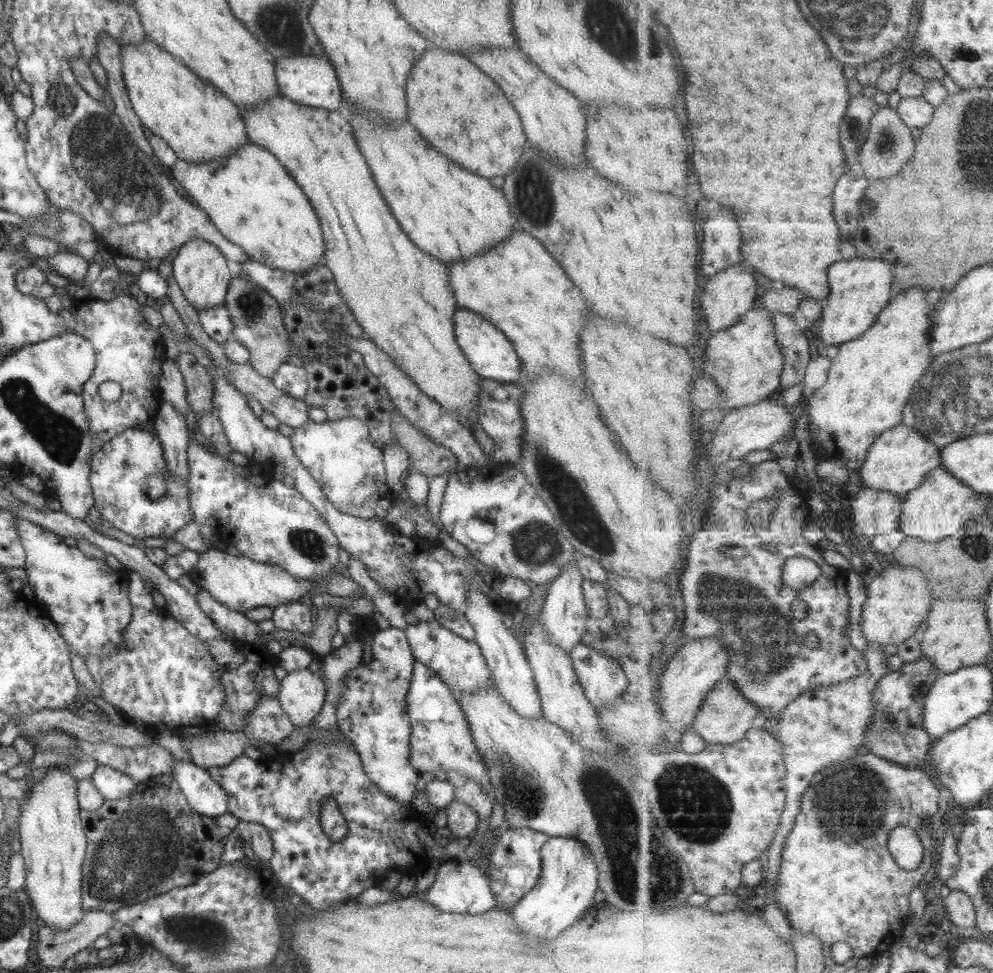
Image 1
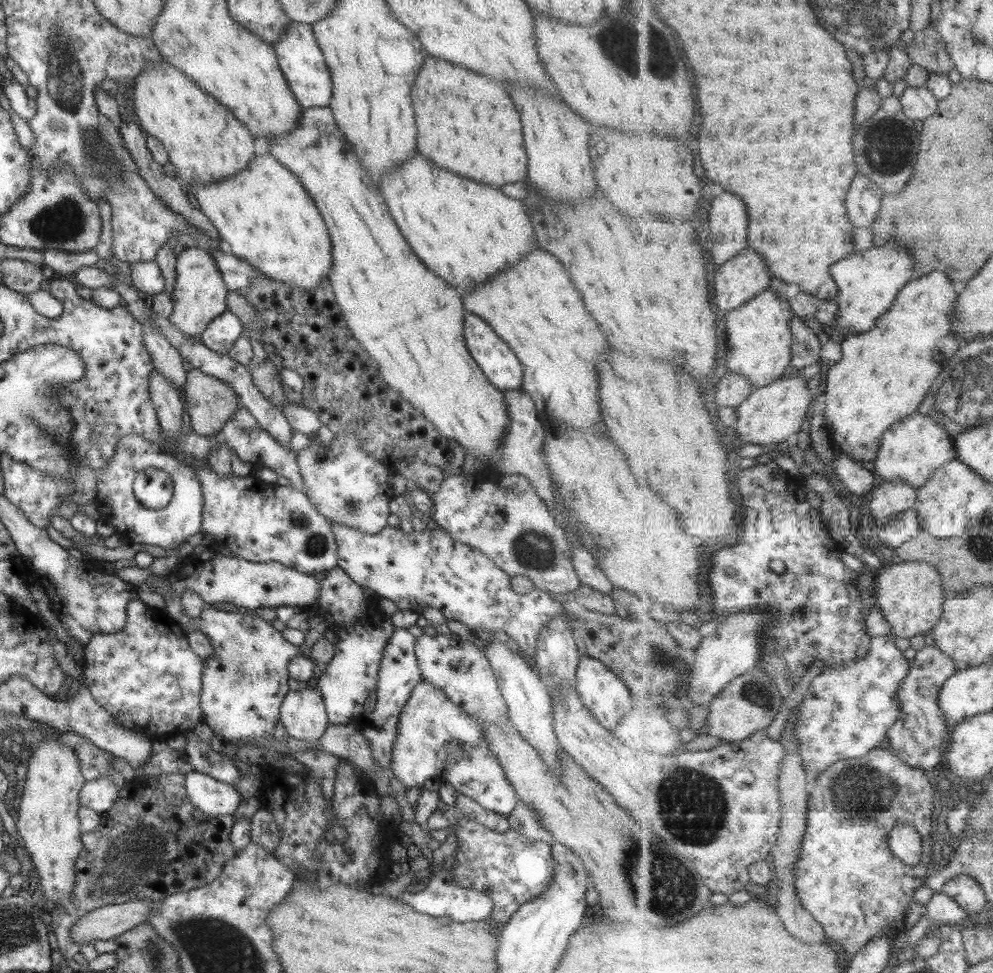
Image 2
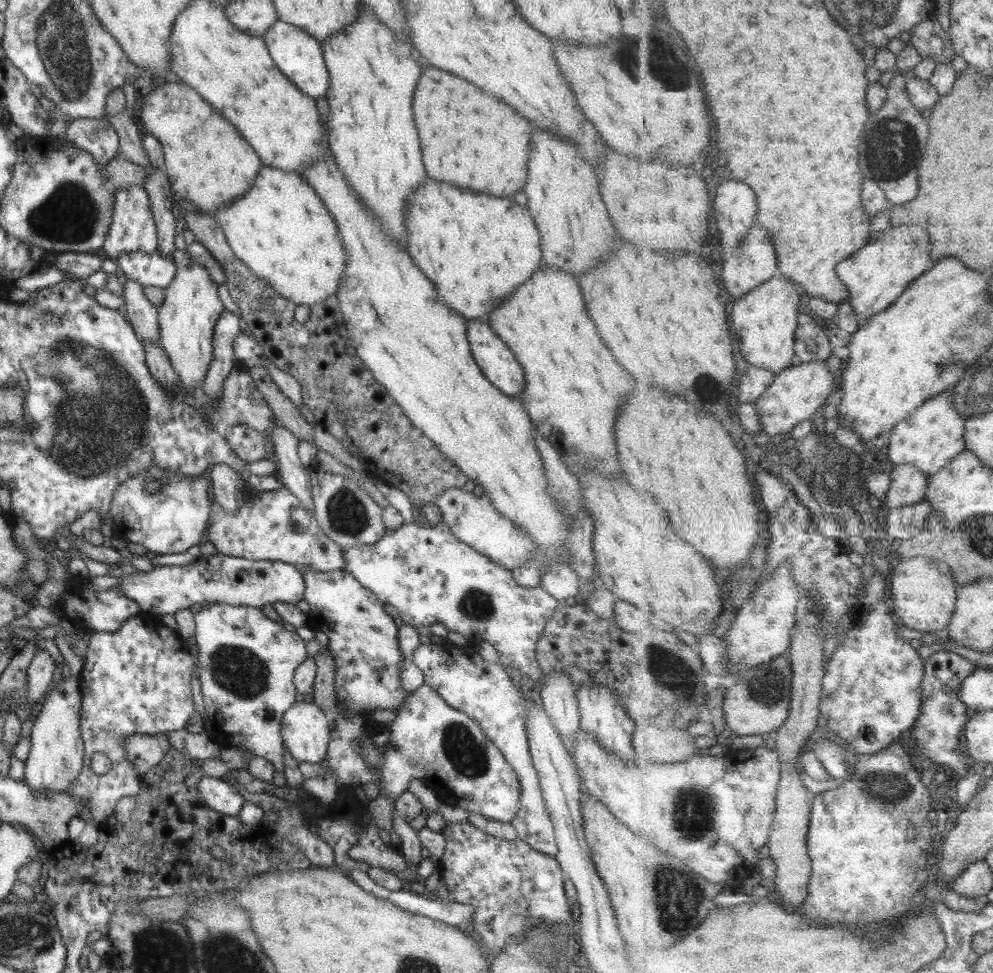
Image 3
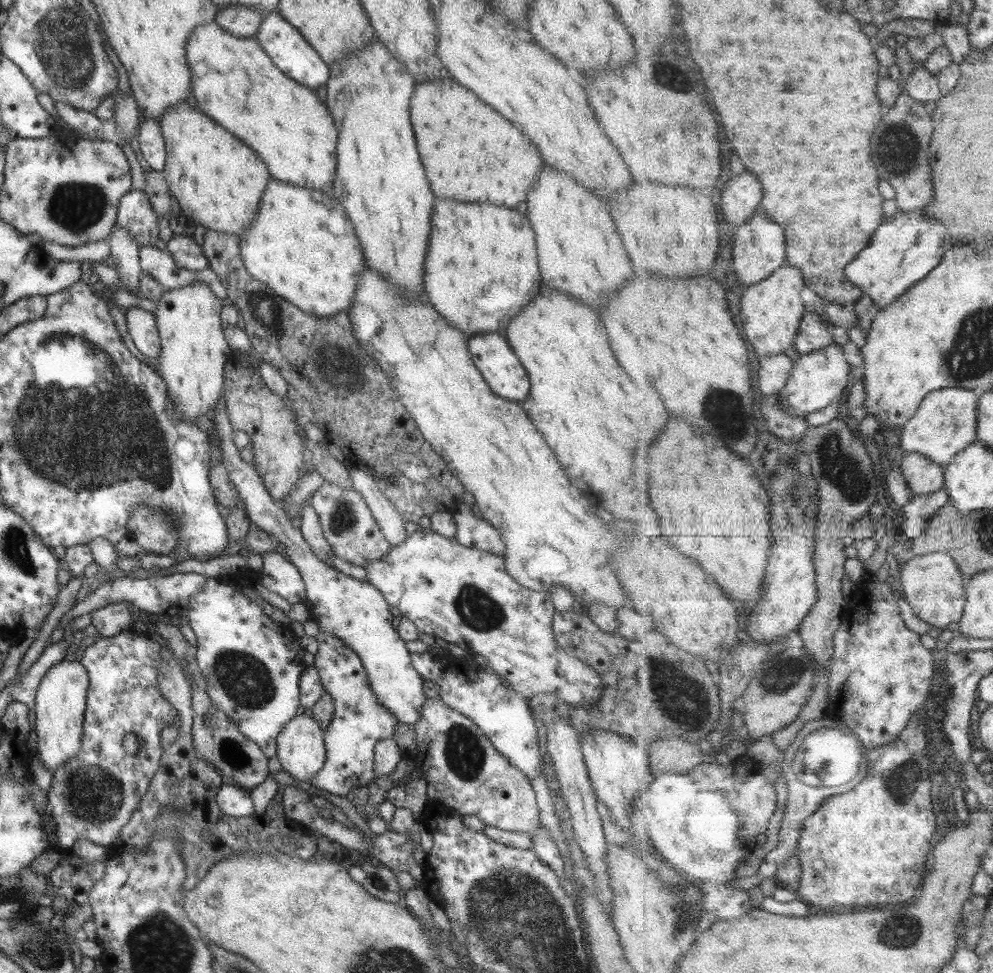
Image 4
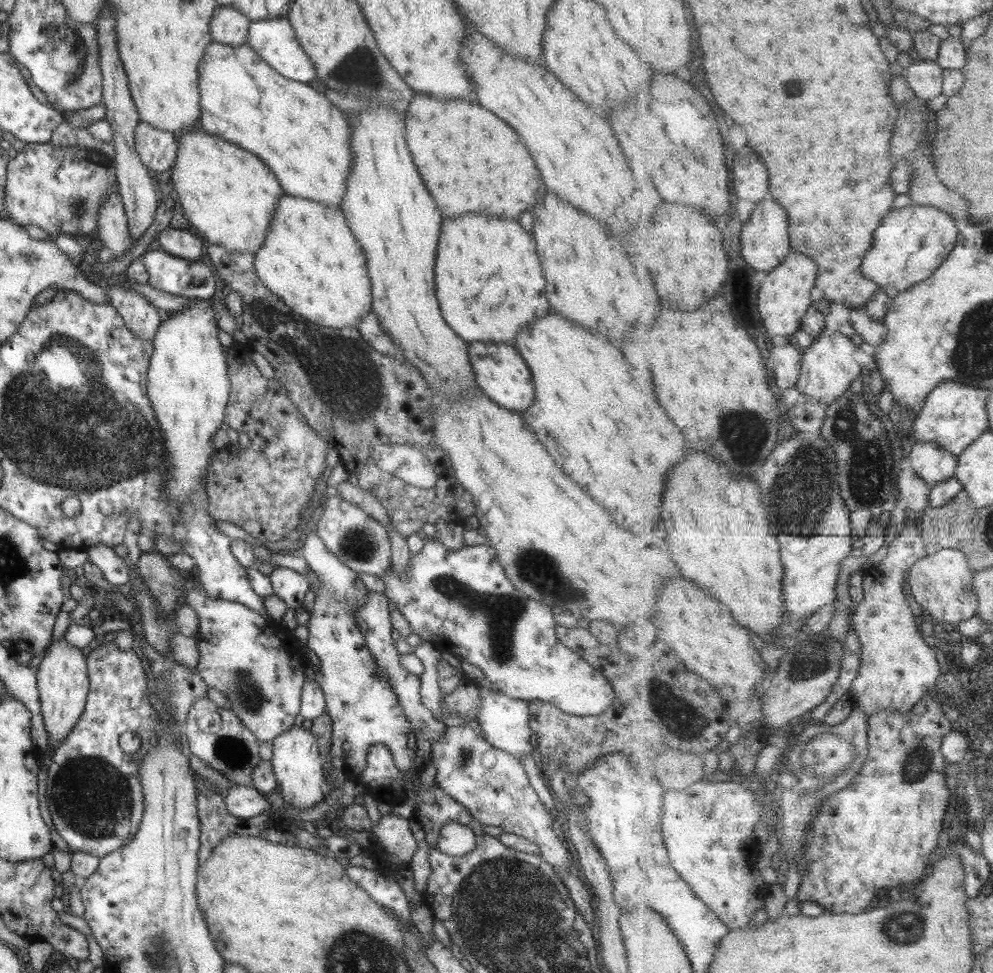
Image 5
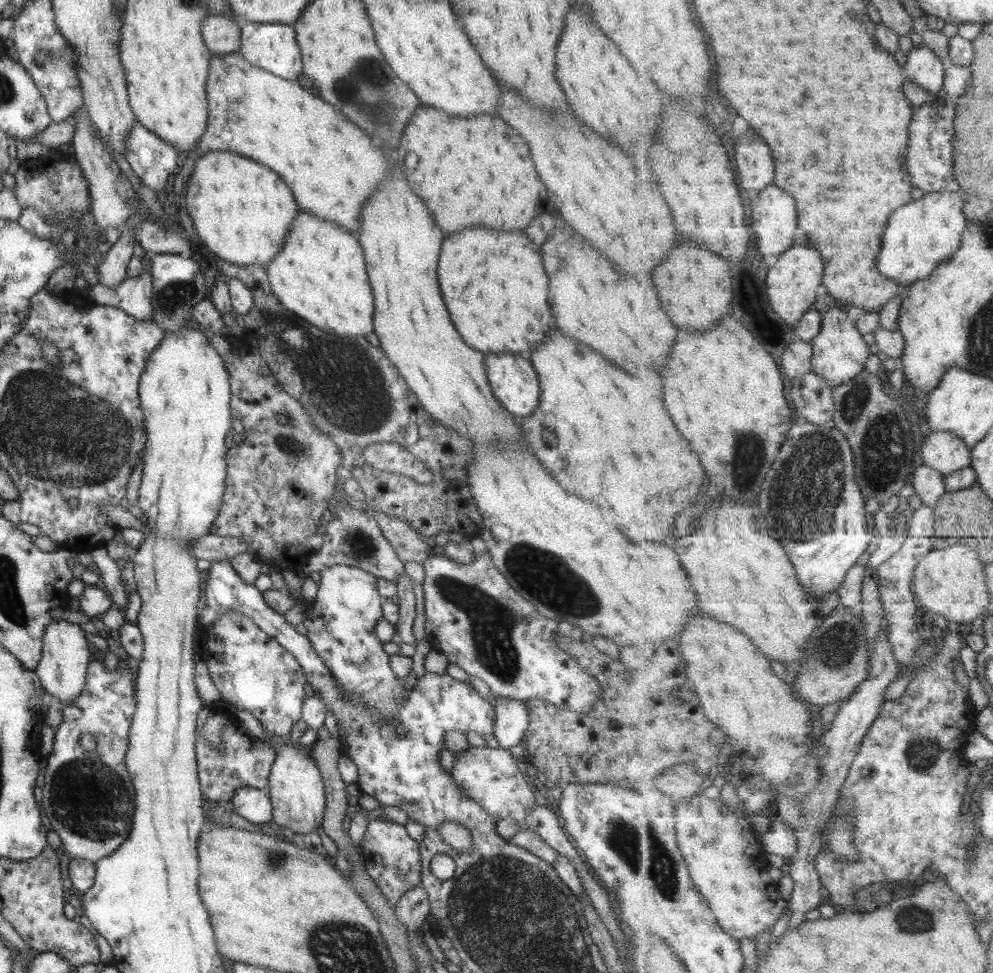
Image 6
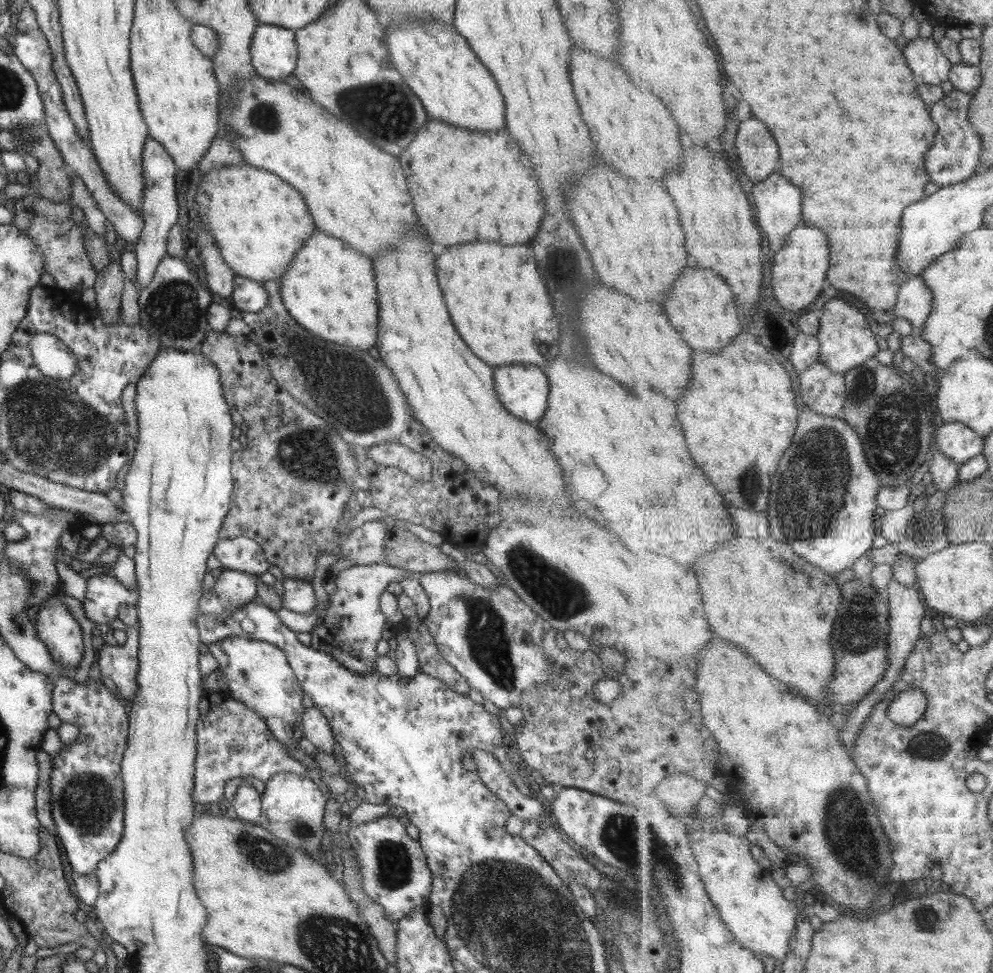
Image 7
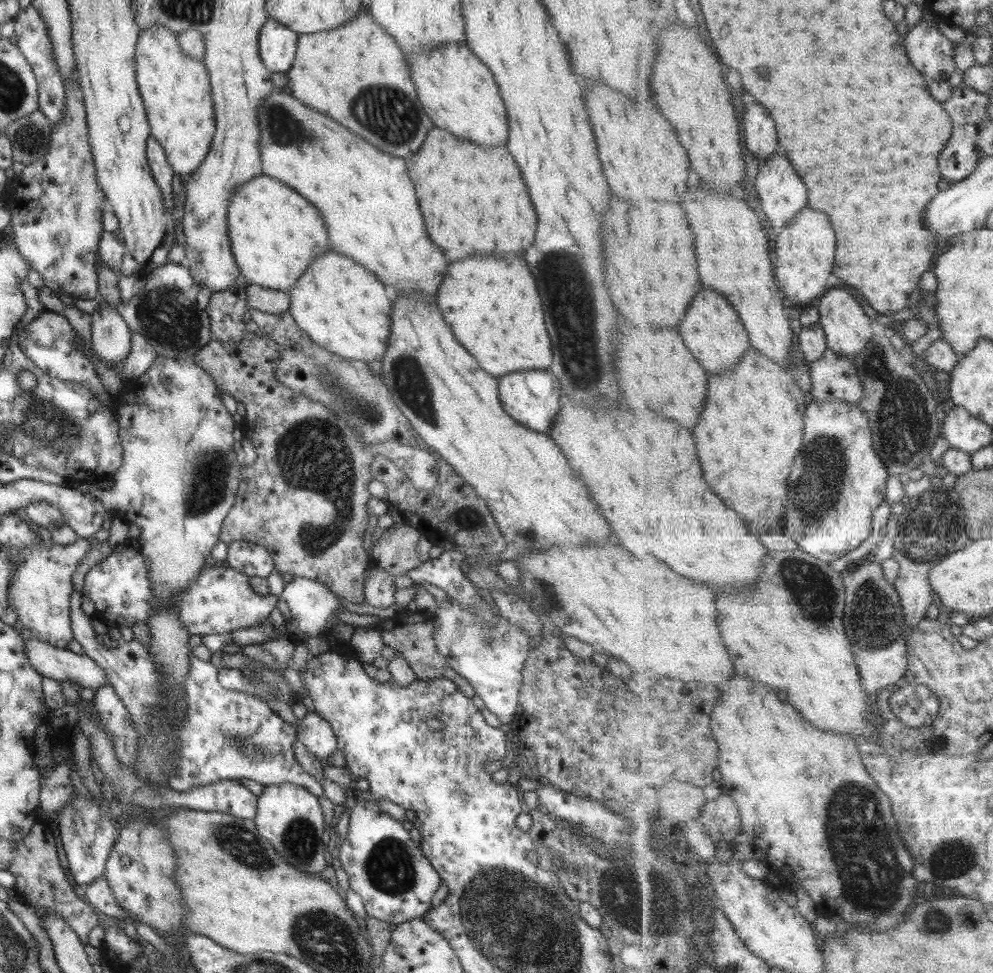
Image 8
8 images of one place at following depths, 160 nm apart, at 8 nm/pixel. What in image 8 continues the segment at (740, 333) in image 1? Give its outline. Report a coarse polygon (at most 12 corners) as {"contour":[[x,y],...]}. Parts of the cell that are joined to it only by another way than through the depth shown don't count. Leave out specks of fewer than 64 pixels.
{"contour":[[807,208],[774,232],[776,281],[797,306],[836,266],[831,218]]}

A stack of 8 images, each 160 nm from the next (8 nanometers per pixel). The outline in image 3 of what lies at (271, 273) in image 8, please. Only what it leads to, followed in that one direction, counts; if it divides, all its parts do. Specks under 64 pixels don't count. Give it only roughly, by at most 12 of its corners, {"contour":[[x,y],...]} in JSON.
{"contour":[[172,78],[142,89],[175,198],[214,215],[263,163]]}

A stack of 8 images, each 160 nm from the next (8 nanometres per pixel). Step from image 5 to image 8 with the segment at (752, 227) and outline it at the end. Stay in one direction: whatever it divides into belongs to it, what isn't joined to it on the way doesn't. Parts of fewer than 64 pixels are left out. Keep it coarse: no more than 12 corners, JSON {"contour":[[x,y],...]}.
{"contour":[[779,152],[754,182],[772,232],[809,204],[809,190]]}

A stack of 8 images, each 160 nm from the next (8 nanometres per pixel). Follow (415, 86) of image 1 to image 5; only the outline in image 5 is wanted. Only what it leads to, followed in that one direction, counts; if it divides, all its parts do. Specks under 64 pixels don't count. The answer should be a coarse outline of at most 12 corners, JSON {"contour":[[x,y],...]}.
{"contour":[[414,94],[405,142],[441,216],[517,218],[541,176],[465,100]]}

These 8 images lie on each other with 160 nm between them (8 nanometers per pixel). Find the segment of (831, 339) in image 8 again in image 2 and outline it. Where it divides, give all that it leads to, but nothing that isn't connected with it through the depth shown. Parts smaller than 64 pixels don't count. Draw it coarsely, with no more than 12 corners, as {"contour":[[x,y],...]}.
{"contour":[[800,371],[754,389],[734,428],[743,444],[781,444],[812,410]]}

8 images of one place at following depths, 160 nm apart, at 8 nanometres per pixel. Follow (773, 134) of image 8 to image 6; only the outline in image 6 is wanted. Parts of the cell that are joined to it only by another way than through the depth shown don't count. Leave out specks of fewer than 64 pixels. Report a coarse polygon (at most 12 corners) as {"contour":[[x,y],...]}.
{"contour":[[749,130],[735,144],[741,188],[763,190],[775,178],[765,140]]}

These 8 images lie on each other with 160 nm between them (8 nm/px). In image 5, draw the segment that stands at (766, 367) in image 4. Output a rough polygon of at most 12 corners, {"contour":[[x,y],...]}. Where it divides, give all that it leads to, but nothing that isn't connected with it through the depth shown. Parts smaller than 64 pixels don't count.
{"contour":[[778,342],[766,358],[774,384],[796,386],[802,351],[793,342]]}

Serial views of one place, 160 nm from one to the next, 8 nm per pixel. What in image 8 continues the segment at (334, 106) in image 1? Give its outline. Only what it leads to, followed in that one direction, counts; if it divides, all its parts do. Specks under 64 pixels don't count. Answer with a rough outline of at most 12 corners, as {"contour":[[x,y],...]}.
{"contour":[[273,19],[259,30],[258,55],[287,73],[298,34]]}

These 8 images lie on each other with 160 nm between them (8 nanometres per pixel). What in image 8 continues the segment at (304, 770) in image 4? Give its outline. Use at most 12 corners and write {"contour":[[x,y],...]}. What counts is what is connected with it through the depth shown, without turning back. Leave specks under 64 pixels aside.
{"contour":[[264,785],[257,833],[301,872],[325,867],[317,797]]}

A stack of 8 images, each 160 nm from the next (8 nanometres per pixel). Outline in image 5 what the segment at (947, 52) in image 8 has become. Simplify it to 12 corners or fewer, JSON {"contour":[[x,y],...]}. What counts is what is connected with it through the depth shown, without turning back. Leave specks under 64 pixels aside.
{"contour":[[913,61],[904,77],[920,99],[943,94],[945,69]]}

